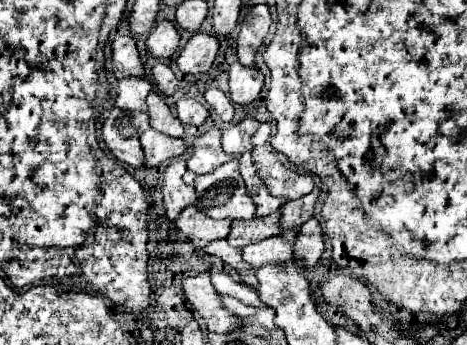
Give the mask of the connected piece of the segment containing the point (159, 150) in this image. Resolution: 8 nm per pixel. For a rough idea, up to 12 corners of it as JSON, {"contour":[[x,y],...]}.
{"contour":[[154,129],[140,137],[146,167],[182,157],[182,139]]}

